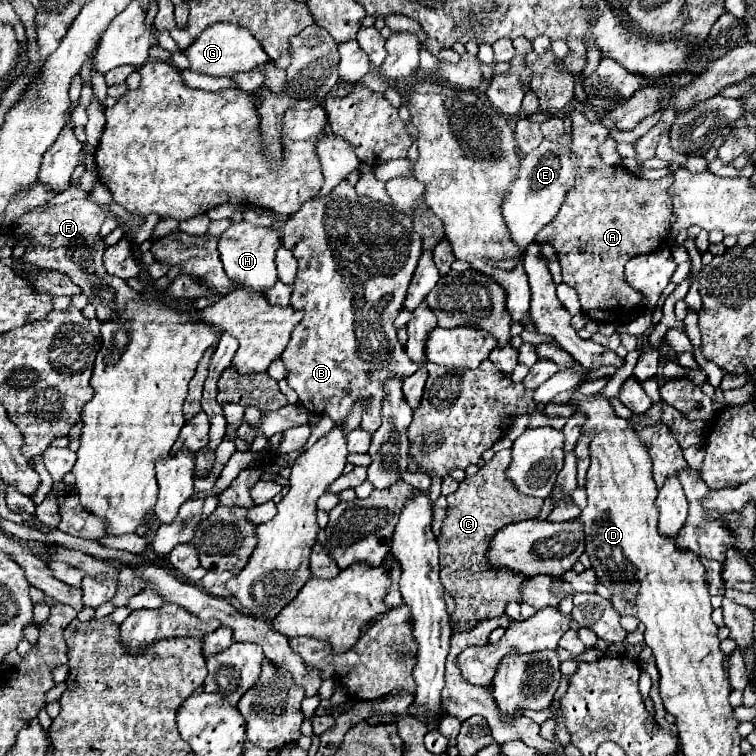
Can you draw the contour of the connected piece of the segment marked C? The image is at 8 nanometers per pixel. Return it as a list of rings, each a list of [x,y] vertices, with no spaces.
[[[500,450],[494,454],[490,462],[486,462],[478,474],[466,476],[460,482],[460,488],[452,494],[448,494],[448,510],[446,518],[438,536],[440,546],[440,580],[444,588],[454,596],[456,608],[450,614],[450,624],[456,632],[474,628],[484,618],[502,616],[506,602],[516,600],[518,596],[518,580],[522,580],[522,574],[506,572],[498,568],[486,568],[486,540],[498,532],[498,528],[504,528],[510,522],[520,522],[528,518],[536,518],[544,500],[524,496],[520,494],[504,476],[504,470],[508,468],[512,460],[510,450]]]

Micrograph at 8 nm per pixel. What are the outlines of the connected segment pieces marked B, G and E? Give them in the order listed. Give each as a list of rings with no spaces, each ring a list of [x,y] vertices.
[[[342,182],[338,188],[334,188],[334,192],[330,192],[330,196],[306,202],[298,214],[286,222],[282,246],[288,248],[298,260],[292,308],[304,312],[304,318],[294,328],[292,338],[280,356],[288,370],[286,382],[298,394],[300,404],[308,412],[318,416],[326,414],[336,424],[350,414],[354,404],[364,402],[360,428],[368,434],[374,434],[382,420],[386,380],[406,380],[418,370],[414,364],[410,364],[410,358],[398,340],[394,320],[404,308],[406,292],[410,288],[418,256],[422,254],[422,238],[418,232],[414,232],[410,216],[404,212],[390,212],[380,202],[358,196],[354,186]]]
[[[212,24],[208,26],[194,42],[184,50],[190,60],[190,70],[208,74],[208,76],[232,76],[236,72],[246,72],[258,64],[268,62],[266,52],[260,42],[246,30],[236,24]]]
[[[564,130],[558,140],[544,138],[534,152],[526,154],[520,162],[518,178],[510,184],[506,200],[502,202],[504,220],[510,232],[510,240],[526,250],[530,242],[534,242],[536,234],[558,214],[564,204],[568,190],[574,186],[576,180],[576,162],[572,160],[572,130]]]

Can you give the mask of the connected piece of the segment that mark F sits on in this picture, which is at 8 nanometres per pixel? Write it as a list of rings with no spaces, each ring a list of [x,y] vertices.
[[[90,198],[72,200],[64,206],[40,206],[22,216],[14,224],[14,234],[18,238],[28,236],[30,244],[26,248],[24,258],[38,268],[50,268],[58,272],[70,274],[82,292],[88,296],[90,304],[96,308],[98,320],[112,320],[118,316],[130,300],[140,300],[140,292],[132,290],[124,280],[118,280],[106,274],[102,264],[102,254],[106,250],[104,240],[98,236],[100,226],[106,218],[106,212]]]

